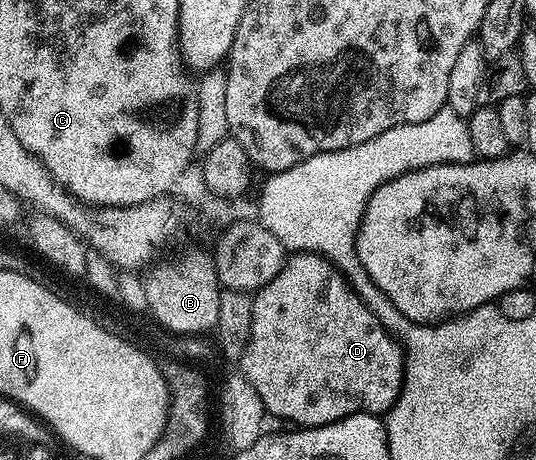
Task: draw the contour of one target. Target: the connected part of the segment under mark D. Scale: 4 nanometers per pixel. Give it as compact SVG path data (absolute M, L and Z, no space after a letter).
M313 252L291 253L285 259L284 269L265 288L261 288L252 296L252 305L254 306L254 326L250 330L250 342L246 346L243 358L238 362L238 368L248 379L250 386L254 386L258 398L262 398L265 413L269 417L277 416L280 420L289 420L292 423L289 425L292 426L321 428L323 424L333 424L359 412L386 414L400 397L400 391L404 385L404 349L400 341L378 323L376 315L361 302L360 295L348 283L348 277L341 274L326 257Z

